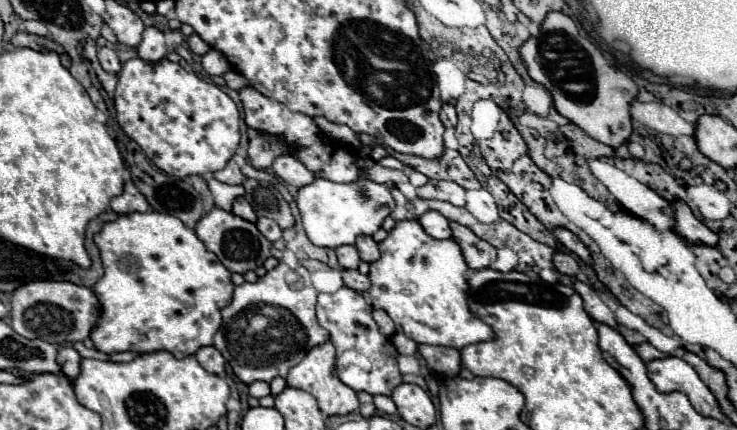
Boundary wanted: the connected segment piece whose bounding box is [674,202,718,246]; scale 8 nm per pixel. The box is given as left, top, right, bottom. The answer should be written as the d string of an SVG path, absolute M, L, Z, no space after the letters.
M674 202L676 208L676 232L690 244L704 244L704 246L716 246L718 236L708 226L704 226L692 210L684 202Z

